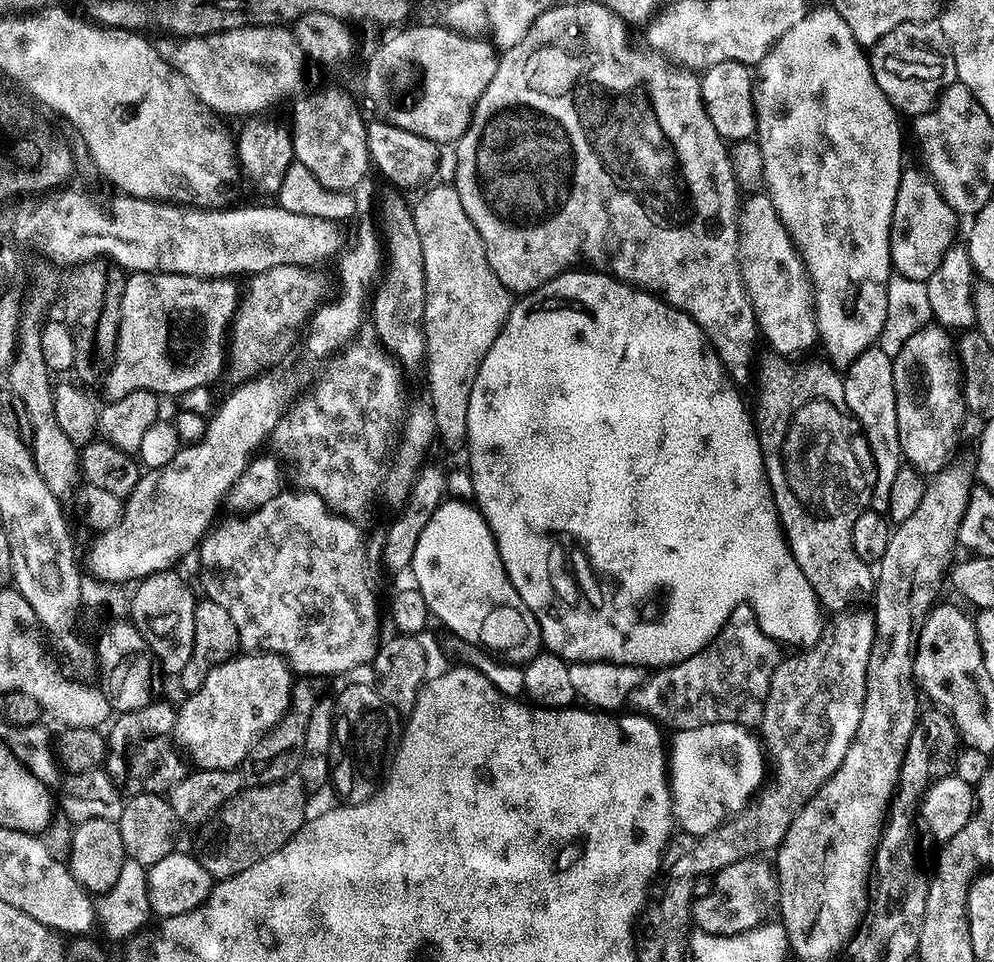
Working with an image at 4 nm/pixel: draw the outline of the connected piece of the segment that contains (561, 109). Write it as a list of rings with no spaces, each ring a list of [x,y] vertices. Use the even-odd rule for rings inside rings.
[[[560,2],[557,3],[555,8],[546,10],[538,17],[534,22],[534,26],[530,26],[530,30],[526,30],[526,38],[522,38],[522,42],[518,42],[518,46],[503,49],[500,61],[498,62],[498,70],[494,70],[494,78],[490,78],[490,86],[486,86],[482,98],[478,98],[476,109],[472,111],[472,121],[468,124],[467,130],[461,134],[459,140],[455,141],[454,144],[454,149],[456,148],[456,177],[454,177],[454,183],[458,190],[458,198],[462,198],[462,210],[466,210],[466,214],[470,216],[470,222],[474,222],[474,230],[478,230],[478,234],[486,246],[488,269],[495,274],[500,285],[503,288],[507,288],[509,292],[513,294],[533,292],[534,290],[538,290],[546,282],[558,278],[564,272],[571,272],[573,270],[585,268],[593,272],[604,272],[607,276],[613,276],[616,280],[622,280],[626,284],[643,288],[644,291],[650,292],[654,296],[659,296],[661,300],[664,300],[670,306],[674,306],[678,310],[682,310],[690,318],[694,318],[694,322],[698,322],[702,334],[706,334],[706,338],[712,344],[717,358],[724,363],[724,371],[727,372],[732,383],[737,386],[744,386],[744,383],[752,376],[752,363],[756,360],[758,329],[756,327],[756,315],[752,309],[748,292],[744,289],[744,279],[740,273],[742,193],[736,187],[730,148],[725,140],[720,137],[718,130],[714,130],[714,122],[710,122],[710,118],[706,114],[704,103],[702,102],[700,76],[693,69],[685,68],[673,62],[663,51],[660,51],[661,53],[655,52],[652,48],[639,48],[638,45],[632,44],[632,36],[628,32],[631,32],[629,25],[625,24],[624,20],[618,14],[614,14],[606,6],[598,6],[595,2],[588,2],[588,4],[564,4],[564,2]]]

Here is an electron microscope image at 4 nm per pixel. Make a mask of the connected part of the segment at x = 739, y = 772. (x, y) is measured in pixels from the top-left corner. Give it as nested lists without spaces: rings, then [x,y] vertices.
[[[718,722],[710,726],[698,726],[697,728],[684,728],[677,731],[670,740],[670,783],[672,785],[672,805],[673,819],[675,823],[692,838],[708,836],[710,833],[719,831],[729,820],[728,818],[741,815],[740,813],[748,804],[750,798],[757,792],[764,780],[764,762],[766,766],[766,752],[761,739],[751,729],[743,728],[740,724],[731,724],[730,722]]]

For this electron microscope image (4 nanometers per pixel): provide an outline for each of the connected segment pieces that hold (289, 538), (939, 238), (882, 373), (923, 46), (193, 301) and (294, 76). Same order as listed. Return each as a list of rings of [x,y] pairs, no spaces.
[[[285,490],[280,495],[270,498],[266,506],[255,508],[247,514],[236,514],[225,524],[217,523],[208,535],[198,545],[200,556],[200,584],[204,587],[203,595],[207,599],[218,602],[218,606],[226,609],[226,614],[238,626],[240,647],[245,653],[273,652],[282,656],[297,673],[305,672],[308,676],[332,676],[335,672],[352,672],[363,664],[371,665],[376,659],[376,650],[380,644],[379,620],[376,614],[376,592],[368,581],[368,556],[364,553],[364,536],[355,519],[340,515],[339,512],[329,507],[318,494],[307,490],[291,492]]]
[[[911,166],[905,167],[900,174],[898,198],[894,202],[894,214],[890,222],[890,254],[895,275],[928,281],[930,274],[938,270],[942,258],[946,258],[946,250],[957,243],[956,223],[956,212],[948,205],[927,171],[920,169],[919,172]]]
[[[868,348],[843,373],[846,406],[852,411],[852,417],[860,425],[864,433],[872,461],[876,467],[876,475],[872,485],[871,511],[887,513],[890,502],[890,486],[894,486],[894,478],[898,478],[902,467],[900,443],[898,442],[898,410],[894,402],[894,370],[892,357],[887,356],[879,348]]]
[[[935,19],[910,22],[890,30],[890,34],[871,45],[870,59],[882,94],[886,94],[897,112],[905,117],[915,118],[932,111],[940,95],[957,83],[954,54],[942,34],[942,26]]]
[[[134,272],[124,281],[120,307],[120,333],[116,361],[106,377],[109,401],[121,400],[134,391],[153,392],[160,398],[179,398],[196,388],[207,389],[224,372],[226,337],[238,307],[238,288],[231,279],[183,276],[169,272]]]
[[[287,27],[282,28],[243,28],[242,30],[226,30],[209,36],[194,36],[179,41],[176,53],[170,56],[171,63],[177,72],[182,74],[194,90],[194,94],[211,112],[221,118],[240,116],[252,118],[264,114],[267,108],[275,106],[279,100],[287,96],[295,97],[300,88],[300,58],[302,51],[296,37]]]

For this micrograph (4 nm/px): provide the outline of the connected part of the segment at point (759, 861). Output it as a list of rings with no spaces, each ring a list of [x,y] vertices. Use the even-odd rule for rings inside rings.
[[[760,856],[733,860],[729,863],[726,874],[715,877],[713,891],[697,899],[692,905],[692,920],[700,930],[712,935],[740,935],[764,924],[771,917],[768,915],[777,911],[781,881],[778,879],[777,869],[764,860],[767,859]]]

